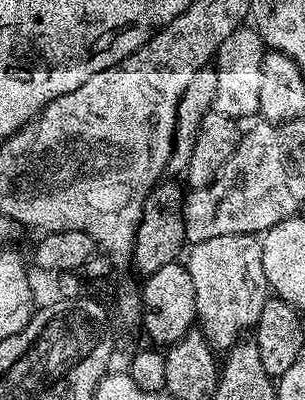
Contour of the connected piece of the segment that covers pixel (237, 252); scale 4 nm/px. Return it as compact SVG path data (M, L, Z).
M252 233L219 235L219 239L207 239L192 246L188 253L187 268L191 275L191 283L195 283L195 307L200 332L204 333L206 341L214 350L228 351L242 340L243 335L248 334L245 333L248 329L250 332L256 326L259 311L263 311L263 303L271 296L271 288L263 269L261 241Z

